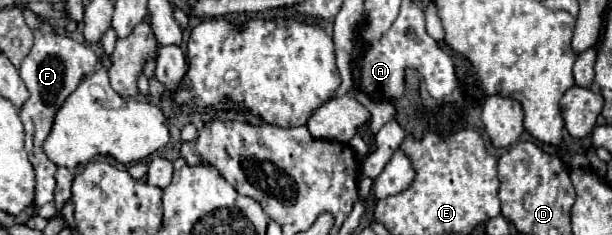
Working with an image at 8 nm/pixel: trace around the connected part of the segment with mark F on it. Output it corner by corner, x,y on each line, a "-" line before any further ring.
38,16
38,20
40,20
40,28
34,30
34,46
20,66
20,76
30,92
30,98
20,108
20,120
24,124
24,134
26,134
26,138
24,138
26,152
30,156
34,172
36,172
34,204
42,206
42,204
54,200
54,186
56,186
56,180
54,180
56,164
48,160
48,156
42,150
42,144
44,144
46,136
50,134
54,114
64,104
64,100
76,90
76,86
82,82
82,78
96,70
98,58
88,44
82,44
68,36
56,34
54,26
48,24
48,20
44,20
42,16

